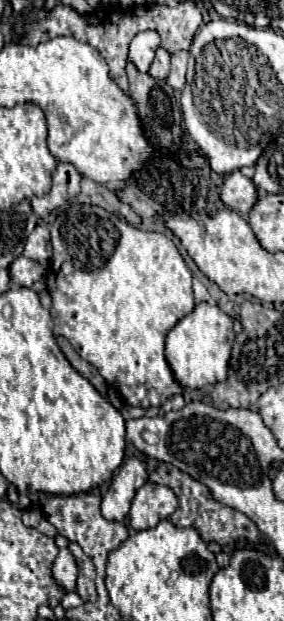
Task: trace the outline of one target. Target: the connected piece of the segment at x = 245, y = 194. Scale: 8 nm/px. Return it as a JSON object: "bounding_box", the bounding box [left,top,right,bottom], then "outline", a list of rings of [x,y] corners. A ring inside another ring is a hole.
{"bounding_box":[219,171,257,215],"outline":[[[239,171],[227,173],[223,175],[221,185],[219,185],[219,197],[229,209],[241,215],[247,215],[247,211],[255,205],[255,199],[257,199],[255,183],[243,177]]]}

